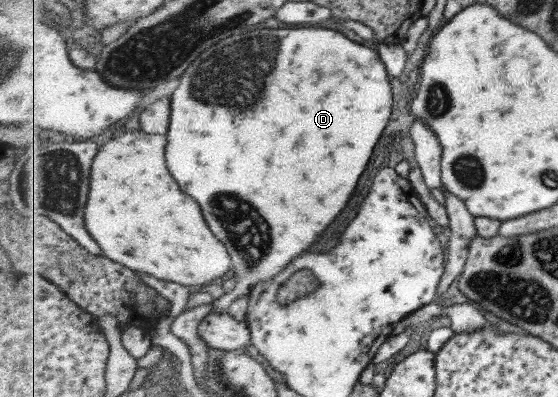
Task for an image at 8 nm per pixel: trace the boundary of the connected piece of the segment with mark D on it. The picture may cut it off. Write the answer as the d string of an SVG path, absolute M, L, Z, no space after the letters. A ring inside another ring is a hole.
M254 27L225 38L222 42L215 44L214 48L212 47L203 52L203 55L198 56L197 62L182 74L171 100L172 115L167 134L169 143L166 146L167 166L171 168L171 174L175 176L175 180L179 180L179 184L183 184L183 188L187 188L187 192L191 192L191 196L195 196L195 200L199 200L199 204L203 204L203 212L207 212L207 222L211 224L211 228L215 228L215 236L219 236L219 240L223 240L223 244L227 244L227 248L231 248L231 260L235 260L235 268L232 271L238 281L234 289L227 293L224 292L220 297L211 301L214 312L229 309L238 298L250 296L256 284L275 278L297 256L311 250L313 244L319 242L317 236L321 236L349 204L363 172L367 170L367 166L375 154L375 148L377 148L387 124L390 123L393 104L395 104L393 92L391 92L391 76L386 64L381 60L380 53L377 50L369 50L369 48L365 50L363 43L357 44L335 29L323 30L323 28L279 28L279 30L263 28L263 30L259 30L259 27ZM245 40L247 40L247 80L245 80Z

